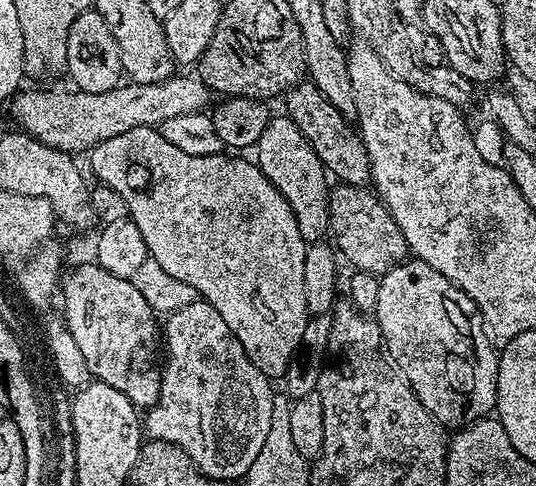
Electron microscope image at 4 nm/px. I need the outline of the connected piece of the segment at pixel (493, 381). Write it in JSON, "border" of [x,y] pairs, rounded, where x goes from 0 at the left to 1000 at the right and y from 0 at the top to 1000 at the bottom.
{"border":[[[765,531],[754,543],[737,547],[728,560],[709,570],[709,578],[707,621],[703,623],[700,656],[711,675],[711,695],[718,704],[718,722],[726,739],[756,772],[756,782],[771,796],[771,807],[782,819],[782,827],[789,827],[789,835],[813,860],[817,872],[836,877],[840,883],[845,879],[845,885],[858,885],[877,872],[890,870],[892,864],[907,862],[927,837],[927,745],[931,733],[924,716],[920,724],[922,702],[909,681],[905,654],[890,634],[888,621],[871,613],[871,605],[864,605],[864,597],[851,593],[840,576],[826,572],[826,564],[819,564],[819,556],[797,547],[787,535],[776,531]]]}

